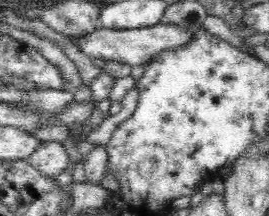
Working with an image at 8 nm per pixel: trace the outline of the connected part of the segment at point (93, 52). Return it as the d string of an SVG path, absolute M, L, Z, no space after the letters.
M157 23L153 26L138 29L115 30L101 27L100 29L95 29L91 34L85 34L81 38L75 38L72 42L90 59L101 58L101 60L107 62L113 61L127 64L133 68L135 65L142 65L149 62L151 58L159 56L163 50L177 50L181 46L187 46L191 42L193 34L195 34L195 30L183 30L182 26L177 26L176 24Z

